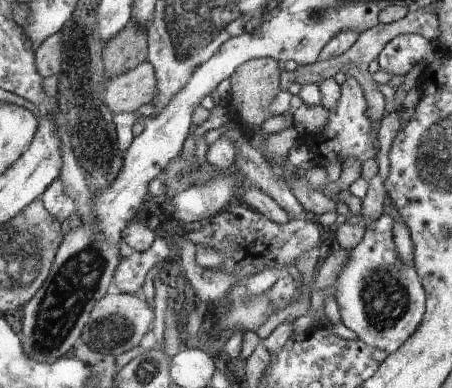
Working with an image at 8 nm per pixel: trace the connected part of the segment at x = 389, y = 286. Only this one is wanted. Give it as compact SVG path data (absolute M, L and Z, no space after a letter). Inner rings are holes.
M388 213L380 215L365 229L360 242L347 251L346 261L335 282L335 302L339 310L339 321L356 334L372 349L394 352L411 336L419 326L426 312L426 291L415 267L405 263L394 249L394 235L391 233L394 221Z

